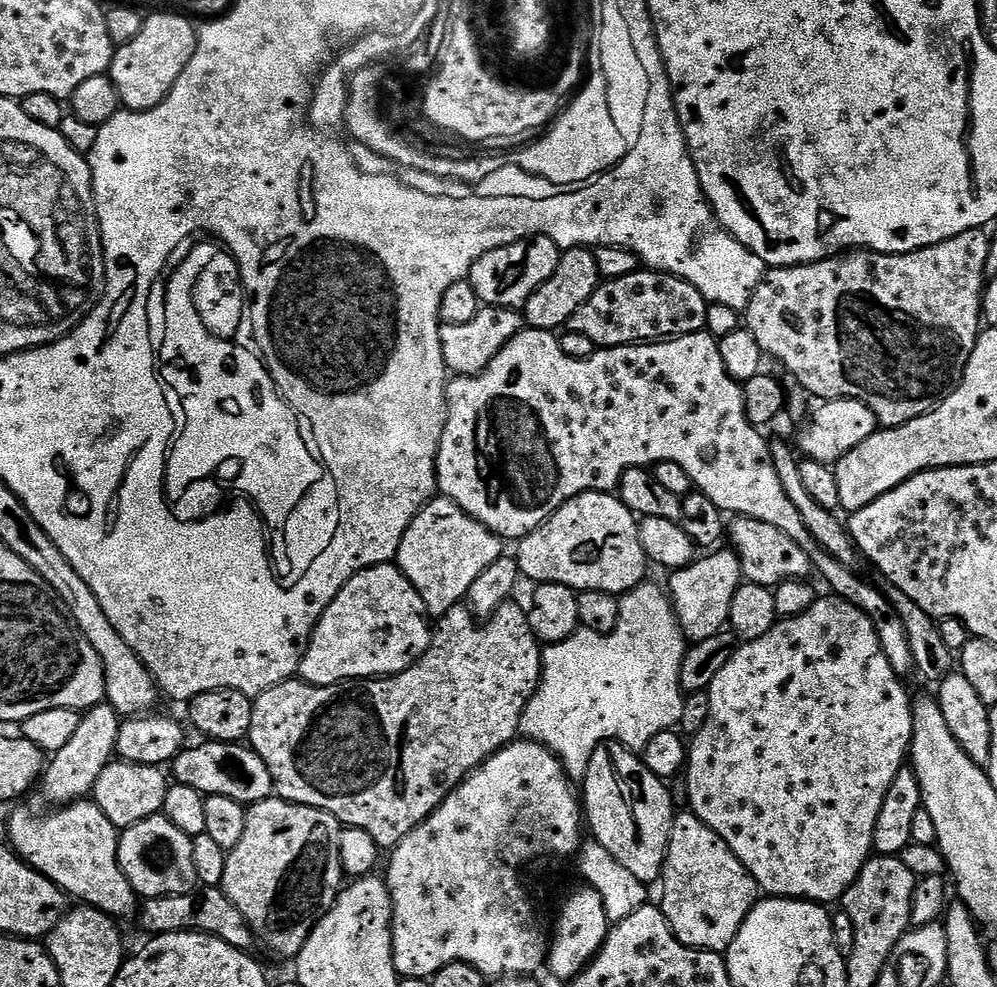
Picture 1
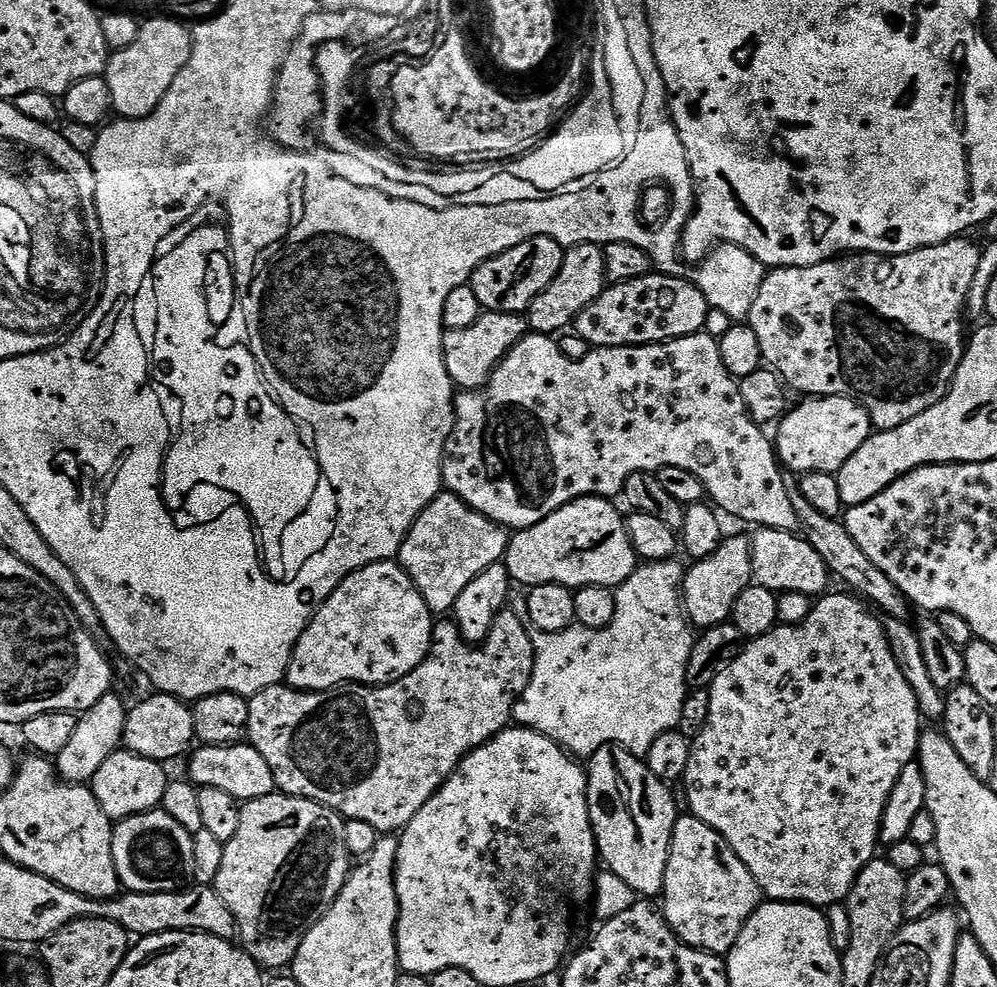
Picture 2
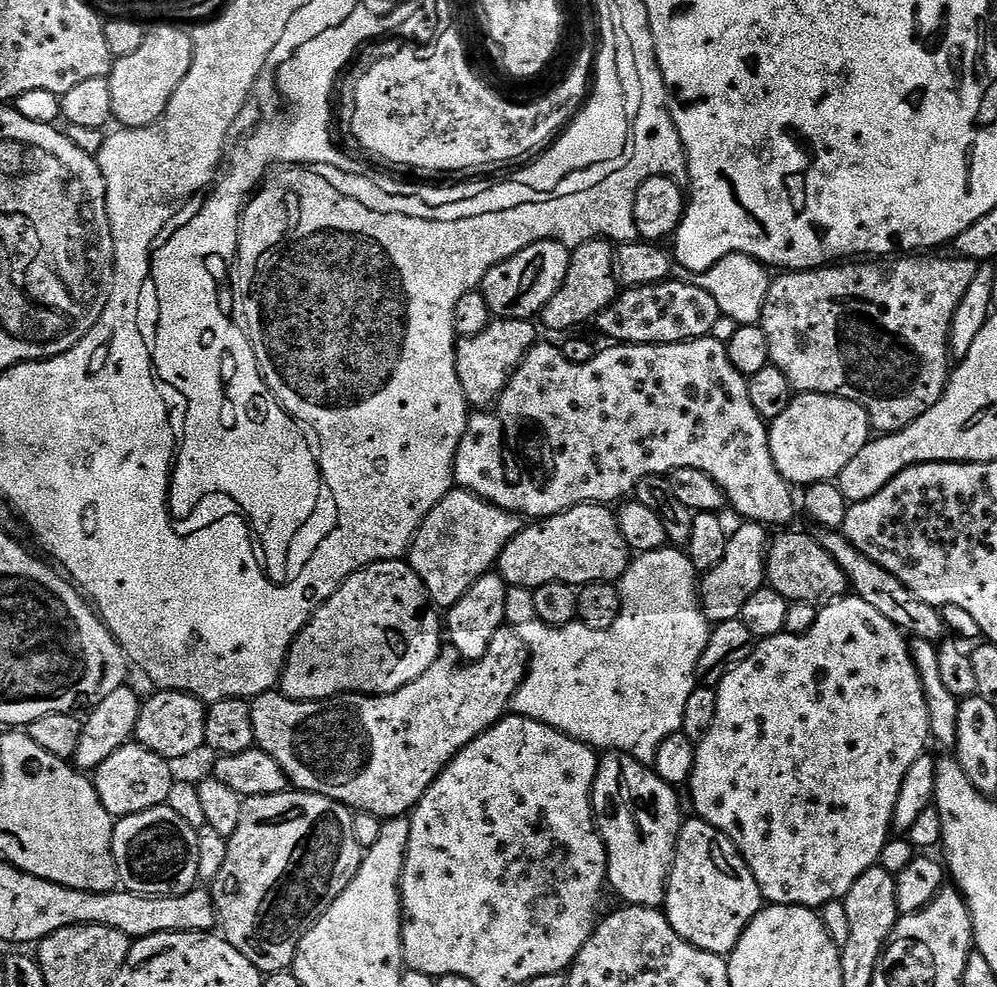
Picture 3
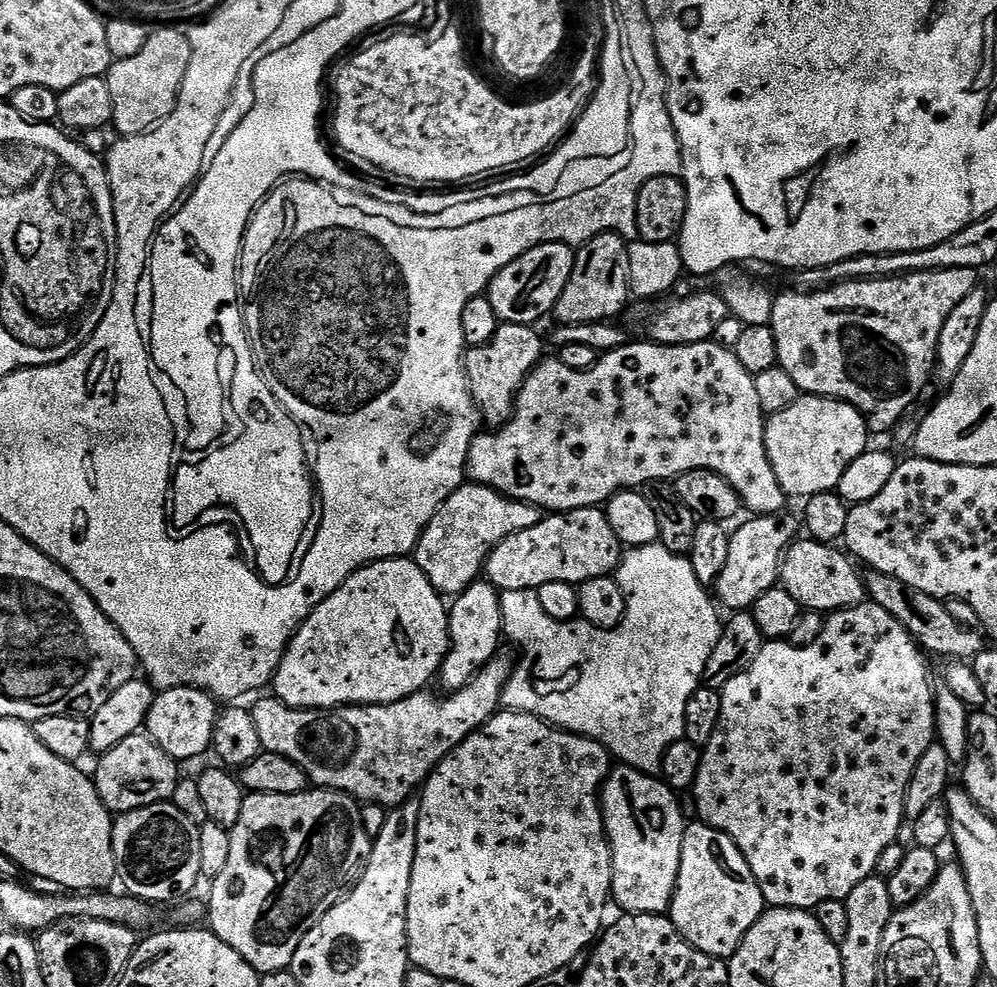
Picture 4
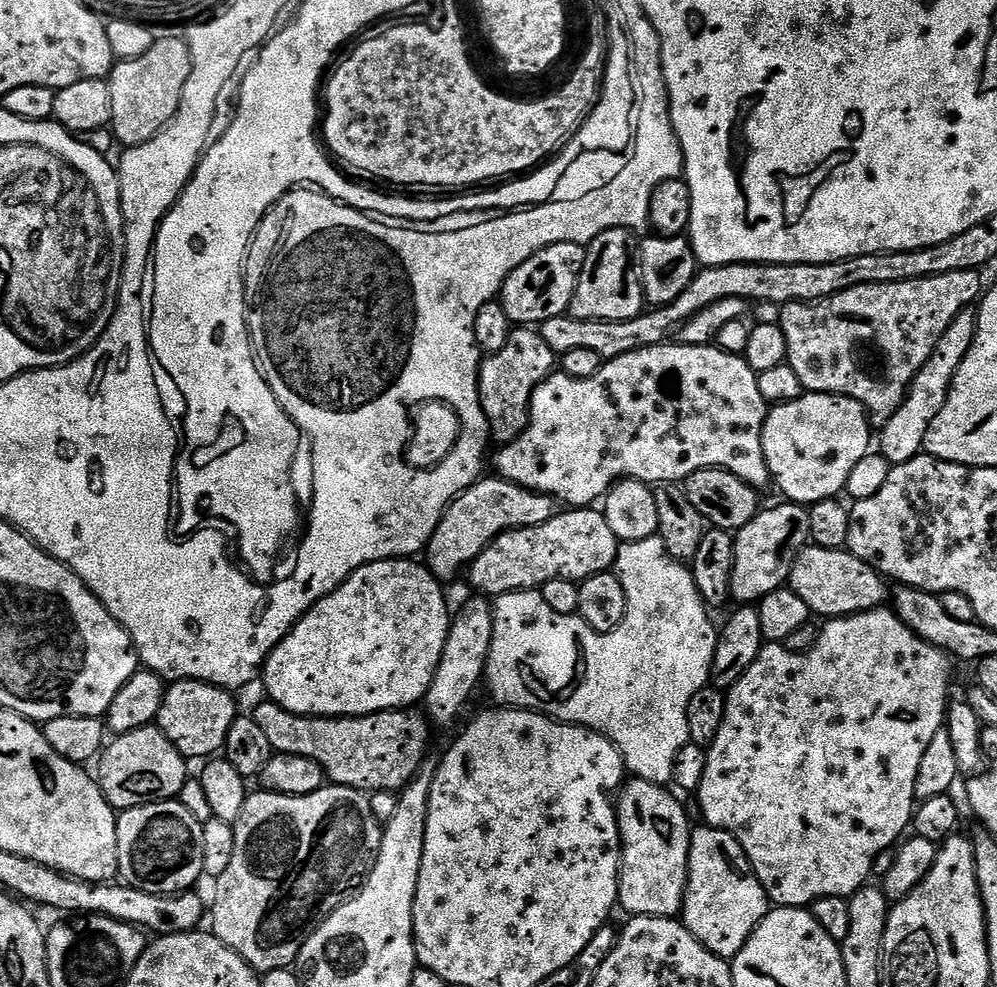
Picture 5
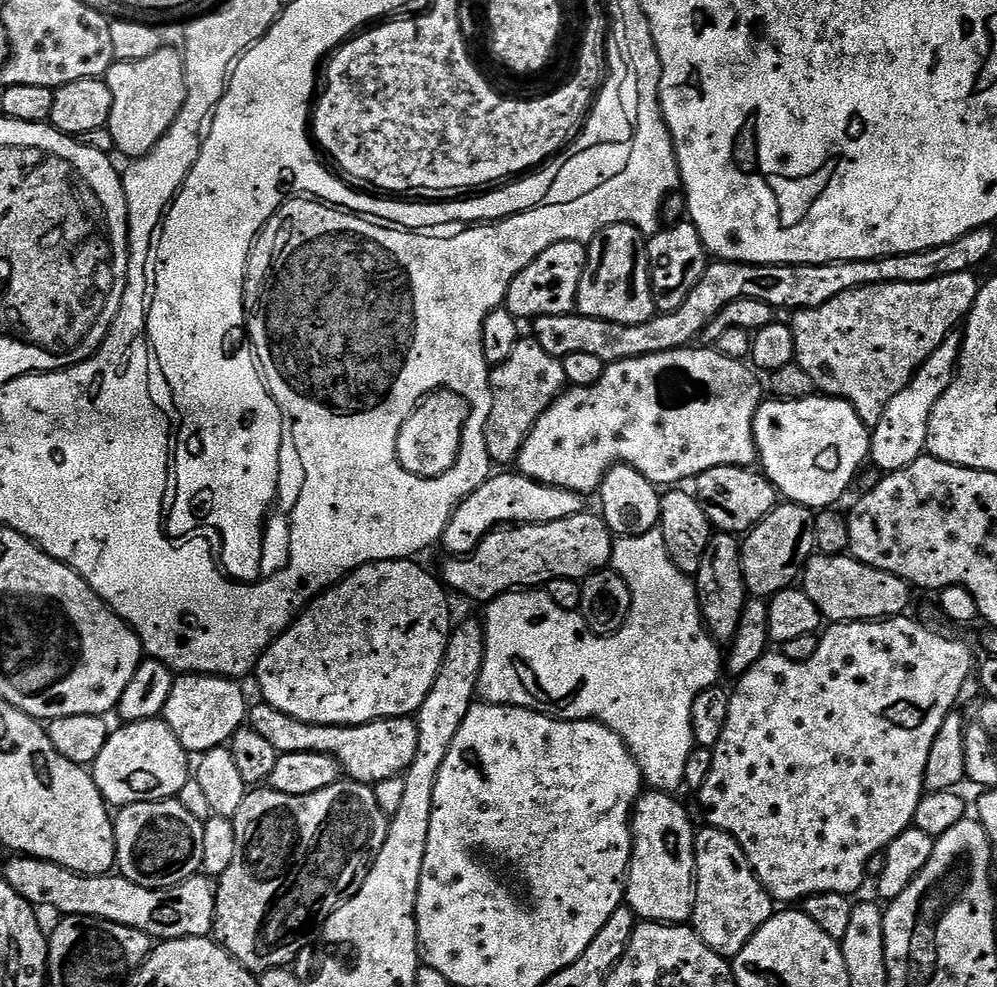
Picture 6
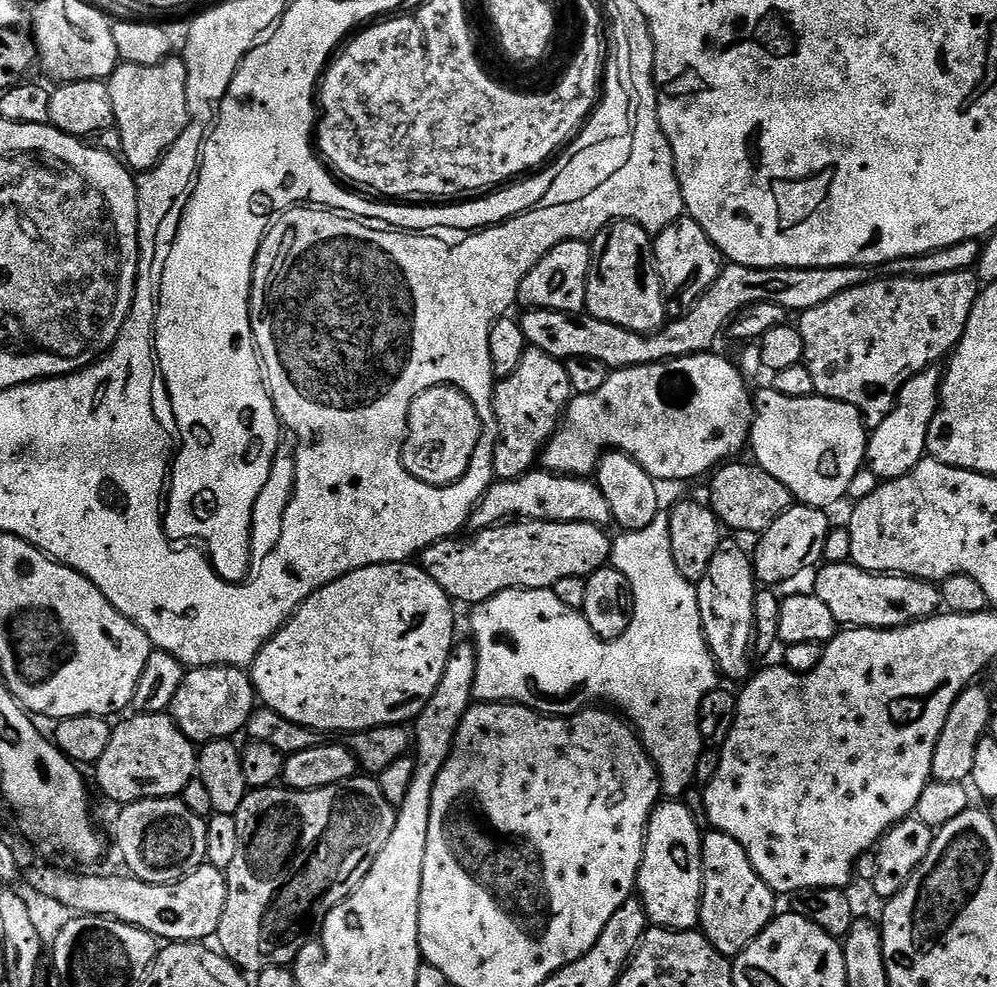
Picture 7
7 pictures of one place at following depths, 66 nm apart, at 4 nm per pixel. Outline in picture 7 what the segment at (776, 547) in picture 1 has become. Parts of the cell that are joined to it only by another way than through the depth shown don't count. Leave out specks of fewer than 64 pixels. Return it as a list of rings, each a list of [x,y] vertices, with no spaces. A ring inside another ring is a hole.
[[[851,562],[825,563],[816,574],[814,594],[822,598],[823,604],[830,610],[830,614],[834,614],[836,623],[840,626],[901,628],[902,625],[913,624],[916,620],[927,620],[928,617],[937,615],[942,608],[940,589],[931,580],[867,572]]]

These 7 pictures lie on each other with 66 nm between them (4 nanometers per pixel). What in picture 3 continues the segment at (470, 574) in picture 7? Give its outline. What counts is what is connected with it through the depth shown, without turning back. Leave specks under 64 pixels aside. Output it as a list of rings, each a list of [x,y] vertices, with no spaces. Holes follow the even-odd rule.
[[[579,504],[556,516],[545,516],[529,523],[502,550],[498,561],[500,577],[514,588],[534,590],[550,582],[583,586],[594,582],[619,581],[630,563],[630,549],[616,521],[616,512],[603,504]]]

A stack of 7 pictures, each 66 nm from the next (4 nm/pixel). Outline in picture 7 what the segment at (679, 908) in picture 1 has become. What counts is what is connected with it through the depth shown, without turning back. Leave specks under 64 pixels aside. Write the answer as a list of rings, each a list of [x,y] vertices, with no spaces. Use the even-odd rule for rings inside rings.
[[[708,830],[702,836],[702,866],[704,867],[704,893],[700,899],[700,923],[704,936],[712,943],[723,956],[735,958],[766,930],[766,926],[771,924],[777,915],[776,900],[777,893],[773,892],[762,878],[754,870],[746,850],[734,838],[730,838],[724,832]]]

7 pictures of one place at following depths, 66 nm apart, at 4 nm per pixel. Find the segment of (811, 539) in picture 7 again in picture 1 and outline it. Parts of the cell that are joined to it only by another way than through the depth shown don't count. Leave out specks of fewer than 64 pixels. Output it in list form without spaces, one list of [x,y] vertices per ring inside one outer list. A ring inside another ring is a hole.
[[[712,550],[701,558],[693,559],[685,568],[673,571],[666,583],[666,591],[672,598],[672,608],[684,632],[685,641],[697,644],[714,638],[714,634],[728,628],[730,602],[744,580],[742,566],[735,552]]]

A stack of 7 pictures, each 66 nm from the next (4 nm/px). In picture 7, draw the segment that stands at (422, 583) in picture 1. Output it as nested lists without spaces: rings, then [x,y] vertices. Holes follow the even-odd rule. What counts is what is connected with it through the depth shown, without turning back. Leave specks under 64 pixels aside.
[[[533,470],[516,480],[496,480],[484,492],[479,504],[472,509],[470,521],[473,529],[495,528],[501,522],[523,522],[525,520],[545,520],[569,524],[599,524],[608,526],[613,523],[610,505],[602,490],[588,478],[562,476],[547,470]]]

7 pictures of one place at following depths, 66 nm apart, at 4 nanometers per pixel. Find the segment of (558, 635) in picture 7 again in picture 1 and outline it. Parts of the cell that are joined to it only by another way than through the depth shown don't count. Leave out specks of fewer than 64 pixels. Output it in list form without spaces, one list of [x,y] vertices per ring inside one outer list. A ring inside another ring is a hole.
[[[645,582],[624,593],[619,602],[618,626],[610,634],[603,636],[589,628],[580,628],[570,638],[543,649],[544,669],[540,672],[540,684],[520,719],[519,735],[549,748],[573,782],[583,781],[590,758],[599,744],[615,742],[640,754],[654,734],[675,729],[682,718],[686,693],[680,689],[680,671],[686,641],[672,608],[671,596],[661,585],[659,588]]]

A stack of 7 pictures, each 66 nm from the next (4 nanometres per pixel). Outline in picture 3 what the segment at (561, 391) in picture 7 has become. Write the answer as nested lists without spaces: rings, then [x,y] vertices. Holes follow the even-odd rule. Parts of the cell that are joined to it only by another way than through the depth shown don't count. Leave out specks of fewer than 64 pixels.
[[[493,319],[482,334],[462,336],[456,341],[456,369],[458,382],[466,394],[469,405],[476,410],[488,410],[506,390],[510,378],[526,358],[526,354],[538,342],[535,323],[532,320]]]

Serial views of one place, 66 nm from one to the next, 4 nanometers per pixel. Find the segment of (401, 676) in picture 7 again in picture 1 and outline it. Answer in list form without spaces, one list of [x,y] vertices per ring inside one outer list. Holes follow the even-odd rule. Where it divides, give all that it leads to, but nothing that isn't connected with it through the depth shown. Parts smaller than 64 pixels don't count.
[[[395,563],[362,570],[326,606],[300,659],[299,679],[314,686],[393,676],[418,662],[432,644],[430,617],[418,590]]]

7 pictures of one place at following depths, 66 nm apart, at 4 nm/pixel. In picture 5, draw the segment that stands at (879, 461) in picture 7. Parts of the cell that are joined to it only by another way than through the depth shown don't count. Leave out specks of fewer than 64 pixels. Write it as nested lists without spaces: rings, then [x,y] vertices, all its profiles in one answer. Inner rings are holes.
[[[975,307],[964,308],[956,315],[954,322],[950,322],[950,326],[946,326],[942,338],[938,338],[938,346],[934,348],[934,352],[927,359],[926,365],[922,366],[922,370],[912,380],[908,393],[898,410],[879,431],[878,444],[880,440],[880,448],[878,450],[889,465],[905,464],[906,461],[912,460],[913,457],[921,453],[929,426],[945,404],[958,366],[965,360],[970,346],[974,346],[974,334],[978,330],[976,314]]]

